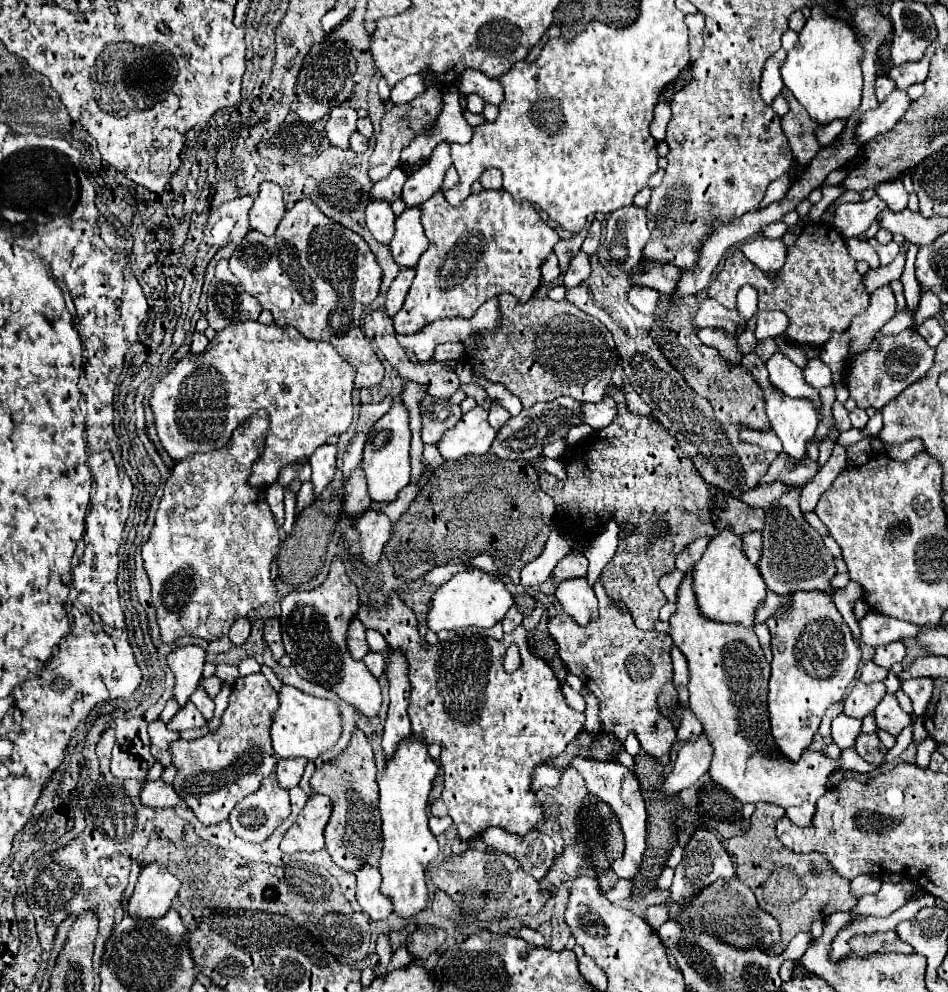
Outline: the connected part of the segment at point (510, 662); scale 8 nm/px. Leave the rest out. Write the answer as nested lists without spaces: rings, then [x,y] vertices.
[[[511,645],[511,649],[507,649],[507,653],[505,653],[505,671],[513,673],[515,669],[519,669],[519,665],[521,665],[519,651],[515,645]]]

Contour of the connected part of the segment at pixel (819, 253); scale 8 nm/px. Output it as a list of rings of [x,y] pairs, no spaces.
[[[809,223],[803,233],[789,247],[785,265],[777,271],[777,277],[769,277],[755,267],[741,251],[731,253],[725,259],[721,273],[711,281],[707,295],[719,301],[727,309],[735,309],[735,295],[743,285],[751,285],[759,293],[761,311],[783,311],[791,319],[785,337],[797,343],[809,343],[823,347],[831,333],[847,331],[851,319],[869,305],[869,295],[863,289],[861,275],[855,273],[855,259],[849,257],[845,239],[827,223]]]

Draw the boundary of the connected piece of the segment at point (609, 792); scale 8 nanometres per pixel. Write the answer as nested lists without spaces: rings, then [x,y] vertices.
[[[575,757],[571,761],[571,765],[583,775],[583,779],[587,781],[587,789],[591,795],[595,795],[599,801],[611,805],[611,809],[615,811],[615,815],[619,817],[621,823],[621,831],[625,837],[625,853],[619,861],[613,863],[613,871],[619,877],[635,877],[635,871],[639,871],[641,859],[643,859],[643,851],[645,851],[645,839],[647,839],[647,813],[645,813],[645,803],[643,797],[639,793],[639,783],[635,777],[631,777],[631,773],[617,761],[611,763],[599,763],[593,759],[583,759],[583,757]]]

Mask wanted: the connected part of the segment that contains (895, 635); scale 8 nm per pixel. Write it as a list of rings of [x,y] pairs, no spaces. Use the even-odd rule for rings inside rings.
[[[875,611],[867,613],[859,621],[859,629],[861,629],[861,643],[867,643],[871,647],[879,647],[897,639],[915,637],[915,633],[919,633],[919,625],[901,619],[891,619]]]

